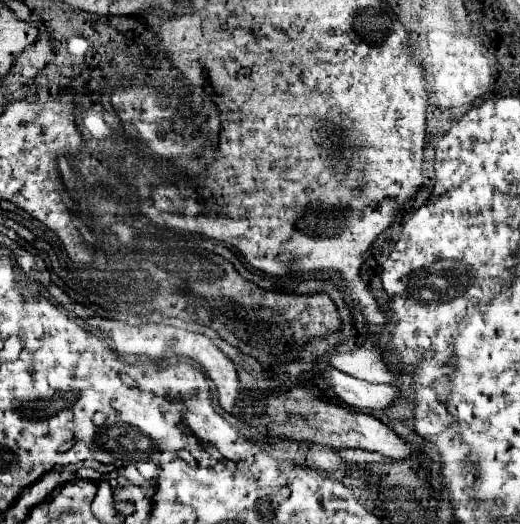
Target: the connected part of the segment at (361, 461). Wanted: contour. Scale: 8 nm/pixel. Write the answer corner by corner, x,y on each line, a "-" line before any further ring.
335,449
339,453
339,457
347,463
355,463
355,465
369,465
369,463
381,463
381,465
387,465
387,463
393,463
395,459
389,459
389,457
383,457
381,453
375,453
375,451
367,451
367,449

